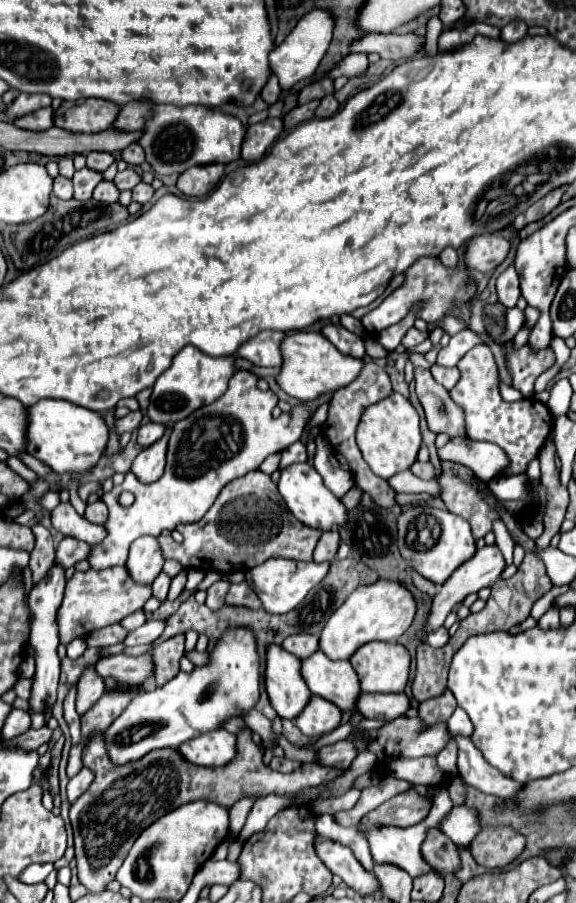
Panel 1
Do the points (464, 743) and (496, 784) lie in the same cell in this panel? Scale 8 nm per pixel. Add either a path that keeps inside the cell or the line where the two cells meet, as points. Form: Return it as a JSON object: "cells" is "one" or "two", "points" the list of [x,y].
{"cells":"one","points":[[477,764]]}

